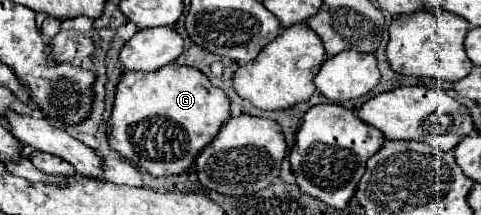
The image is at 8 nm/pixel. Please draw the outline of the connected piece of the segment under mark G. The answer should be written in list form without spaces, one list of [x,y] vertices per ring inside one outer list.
[[[171,62],[155,72],[123,74],[107,122],[107,142],[151,176],[173,176],[193,166],[197,154],[229,118],[229,98],[221,88],[215,88],[201,70]]]

